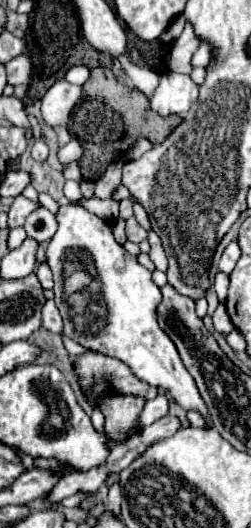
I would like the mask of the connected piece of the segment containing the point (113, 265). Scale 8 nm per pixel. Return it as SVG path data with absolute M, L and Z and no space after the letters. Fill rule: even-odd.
M80 205L60 207L56 213L56 221L58 221L58 231L46 247L46 263L50 265L50 269L54 273L54 301L64 319L64 335L74 339L76 343L80 343L82 347L86 347L90 351L120 359L122 363L126 363L130 367L130 371L140 381L146 381L154 387L166 389L170 393L170 397L174 399L174 403L180 405L184 411L198 411L206 421L206 429L210 429L212 427L210 415L208 415L204 399L200 397L200 393L196 389L192 375L186 371L170 337L158 327L156 305L160 303L162 295L160 295L160 289L154 285L150 271L146 267L138 265L136 257L126 253L126 249L114 241L112 227L108 221L96 217L94 213L86 211L84 207L80 207ZM66 249L84 249L92 255L94 260L98 279L102 283L106 311L108 311L106 327L102 327L102 331L98 331L98 335L80 335L70 319L70 305L64 301L64 287L62 287L62 283L64 283L62 259L64 259Z

